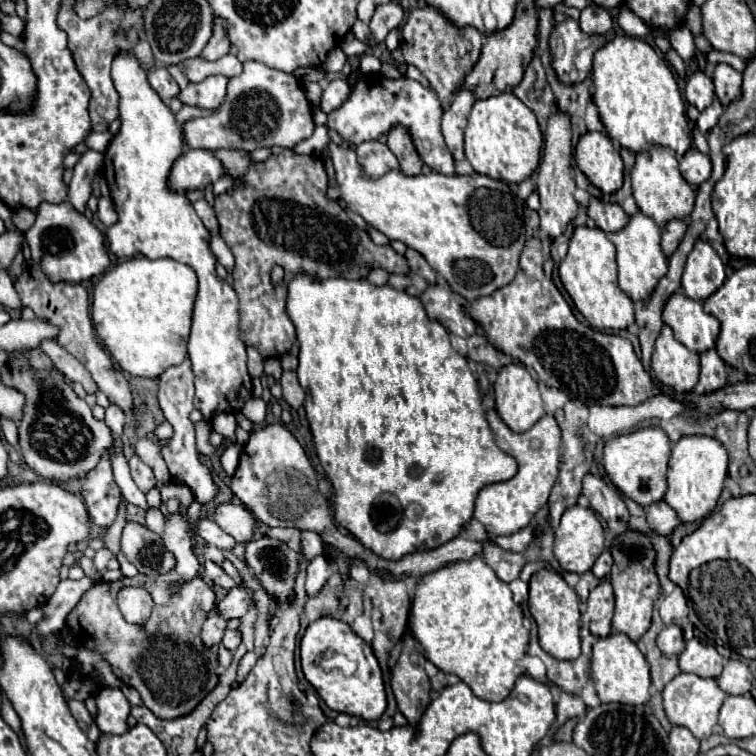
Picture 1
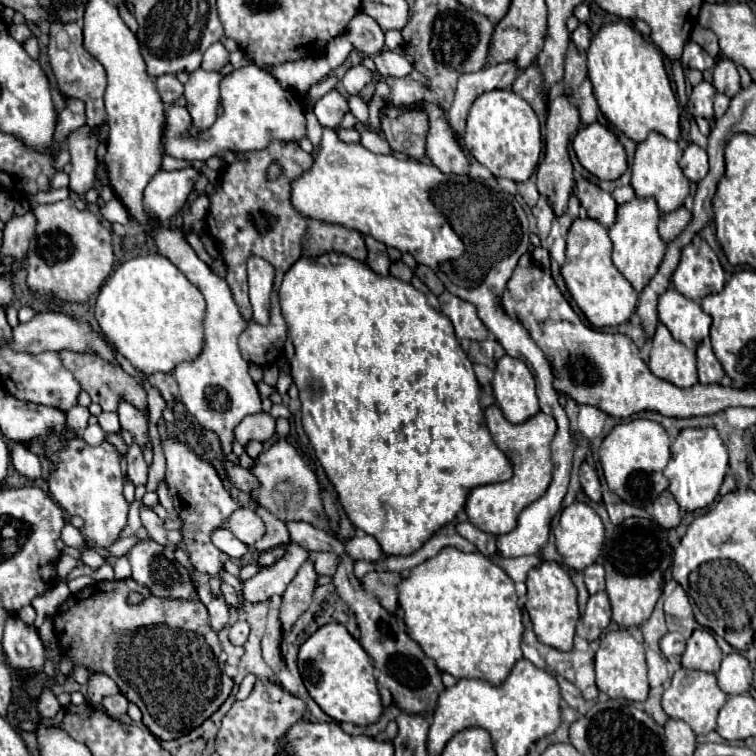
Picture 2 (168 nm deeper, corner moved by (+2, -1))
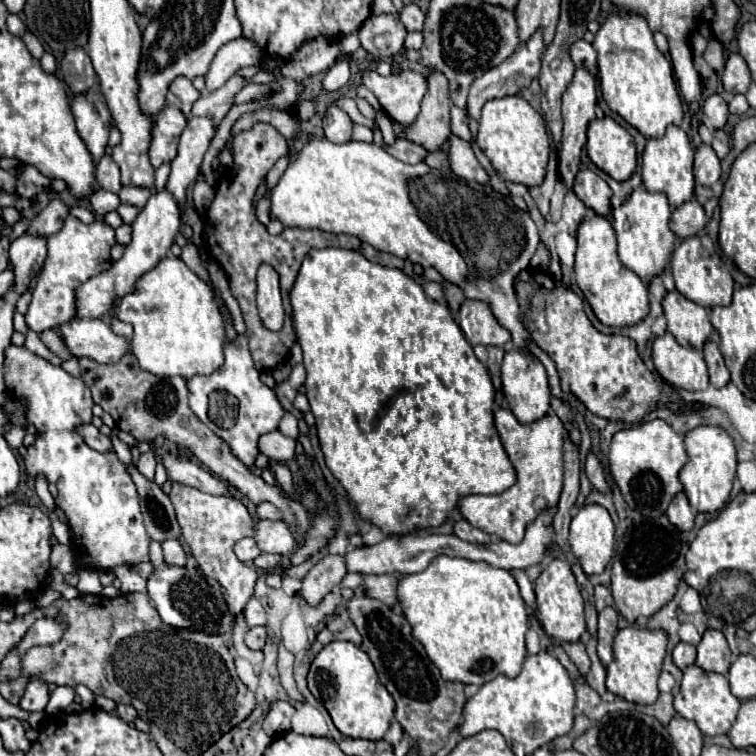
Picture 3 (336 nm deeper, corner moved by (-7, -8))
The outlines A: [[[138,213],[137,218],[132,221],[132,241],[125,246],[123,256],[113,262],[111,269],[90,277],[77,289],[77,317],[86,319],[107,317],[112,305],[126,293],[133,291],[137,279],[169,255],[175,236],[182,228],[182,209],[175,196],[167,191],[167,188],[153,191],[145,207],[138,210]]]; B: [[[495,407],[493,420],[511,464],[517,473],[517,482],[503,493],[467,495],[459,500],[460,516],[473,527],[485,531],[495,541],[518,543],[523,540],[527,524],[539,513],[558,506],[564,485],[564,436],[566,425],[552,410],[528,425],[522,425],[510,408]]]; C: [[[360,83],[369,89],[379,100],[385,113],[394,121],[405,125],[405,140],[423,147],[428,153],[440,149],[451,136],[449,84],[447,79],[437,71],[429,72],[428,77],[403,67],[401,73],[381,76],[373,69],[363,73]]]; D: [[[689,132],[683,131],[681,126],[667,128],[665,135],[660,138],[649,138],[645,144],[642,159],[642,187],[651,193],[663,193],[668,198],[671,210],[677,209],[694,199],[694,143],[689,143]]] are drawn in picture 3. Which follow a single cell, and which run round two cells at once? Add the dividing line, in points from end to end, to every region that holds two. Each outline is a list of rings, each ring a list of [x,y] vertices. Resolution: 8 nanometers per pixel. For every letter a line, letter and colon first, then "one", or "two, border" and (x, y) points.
A: one
B: one
C: two, border (426, 78), (427, 90), (420, 100), (419, 112), (412, 122), (405, 126)
D: one

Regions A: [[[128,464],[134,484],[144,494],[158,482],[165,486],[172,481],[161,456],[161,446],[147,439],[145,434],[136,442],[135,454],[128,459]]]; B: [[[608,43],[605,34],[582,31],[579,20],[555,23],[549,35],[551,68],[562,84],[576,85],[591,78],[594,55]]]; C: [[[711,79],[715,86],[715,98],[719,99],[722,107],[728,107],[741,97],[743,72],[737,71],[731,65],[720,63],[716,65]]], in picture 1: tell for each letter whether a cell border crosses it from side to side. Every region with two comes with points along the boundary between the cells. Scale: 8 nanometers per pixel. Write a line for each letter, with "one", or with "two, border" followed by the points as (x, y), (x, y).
A: two, border (134, 454), (137, 454), (151, 468), (153, 475), (159, 481)
B: one
C: one

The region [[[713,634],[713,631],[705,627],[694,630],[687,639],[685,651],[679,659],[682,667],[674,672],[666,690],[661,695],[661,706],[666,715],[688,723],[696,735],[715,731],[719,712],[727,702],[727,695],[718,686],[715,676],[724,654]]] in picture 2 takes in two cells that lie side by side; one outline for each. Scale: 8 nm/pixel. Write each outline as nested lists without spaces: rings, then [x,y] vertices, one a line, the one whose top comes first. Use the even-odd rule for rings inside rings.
[[[705,627],[694,630],[687,639],[685,651],[679,659],[682,667],[702,672],[718,672],[724,654],[713,634],[713,631]]]
[[[681,667],[661,695],[661,706],[669,718],[688,723],[696,735],[709,734],[717,728],[719,712],[727,702],[727,695],[717,684],[715,673]]]

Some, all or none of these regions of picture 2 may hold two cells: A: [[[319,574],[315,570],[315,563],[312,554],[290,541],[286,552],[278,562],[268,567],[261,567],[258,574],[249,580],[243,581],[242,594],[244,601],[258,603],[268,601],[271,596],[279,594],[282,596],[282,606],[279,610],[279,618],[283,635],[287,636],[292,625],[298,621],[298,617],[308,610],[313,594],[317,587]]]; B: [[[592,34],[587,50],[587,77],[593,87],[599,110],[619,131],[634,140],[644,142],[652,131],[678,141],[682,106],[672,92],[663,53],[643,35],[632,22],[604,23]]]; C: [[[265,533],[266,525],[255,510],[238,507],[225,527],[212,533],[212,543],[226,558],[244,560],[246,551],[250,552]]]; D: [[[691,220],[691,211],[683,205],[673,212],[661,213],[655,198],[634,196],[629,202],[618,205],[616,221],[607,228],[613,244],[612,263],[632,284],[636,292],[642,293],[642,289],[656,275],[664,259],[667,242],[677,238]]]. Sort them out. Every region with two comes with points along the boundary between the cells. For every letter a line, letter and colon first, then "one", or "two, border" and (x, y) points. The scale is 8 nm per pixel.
A: two, border (311, 556), (298, 568), (281, 595)
B: one
C: two, border (225, 527), (238, 538), (250, 549)
D: two, border (661, 213), (657, 231), (666, 243)

